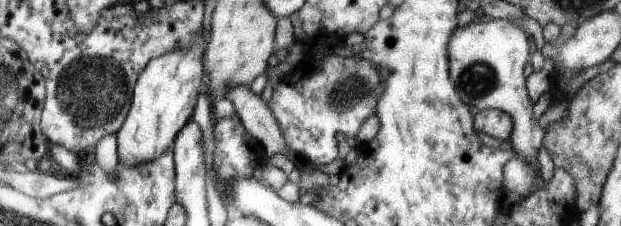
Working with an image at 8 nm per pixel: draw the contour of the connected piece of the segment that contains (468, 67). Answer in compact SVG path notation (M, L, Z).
M493 18L491 21L483 20L480 23L467 22L463 26L457 26L452 32L448 57L450 79L461 100L470 107L474 105L479 110L495 109L508 113L514 120L513 132L509 137L513 150L526 163L535 164L538 150L543 145L545 129L542 129L534 117L533 107L535 105L532 104L526 90L527 77L524 76L524 67L529 61L530 44L528 44L528 36L525 34L524 28L502 18Z

